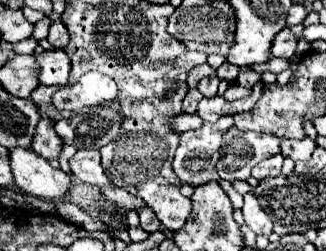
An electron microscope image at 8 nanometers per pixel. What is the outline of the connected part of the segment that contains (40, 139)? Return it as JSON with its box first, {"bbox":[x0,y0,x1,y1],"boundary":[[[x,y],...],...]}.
{"bbox":[33,118,63,160],"boundary":[[[41,118],[35,130],[35,138],[33,138],[33,150],[43,156],[45,160],[53,160],[61,156],[61,148],[63,142],[59,140],[57,132],[55,132],[55,122],[51,118]]]}

